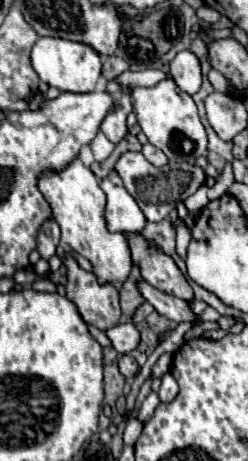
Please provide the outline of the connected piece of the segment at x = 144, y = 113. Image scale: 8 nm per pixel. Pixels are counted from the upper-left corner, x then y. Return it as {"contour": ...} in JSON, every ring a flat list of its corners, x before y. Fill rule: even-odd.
{"contour":[[169,76,155,86,135,88,131,92,131,98,143,134,155,148,165,152,171,164,181,164,181,162,191,164,195,158,207,154,207,134,197,116,197,106,193,98,181,92]]}

